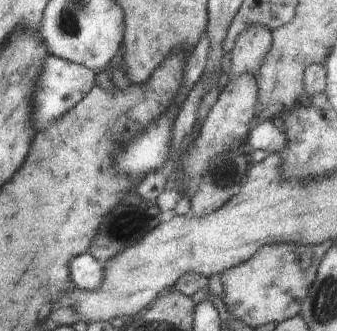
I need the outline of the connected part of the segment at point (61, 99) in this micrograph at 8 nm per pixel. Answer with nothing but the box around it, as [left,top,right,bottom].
[33,54,97,132]

